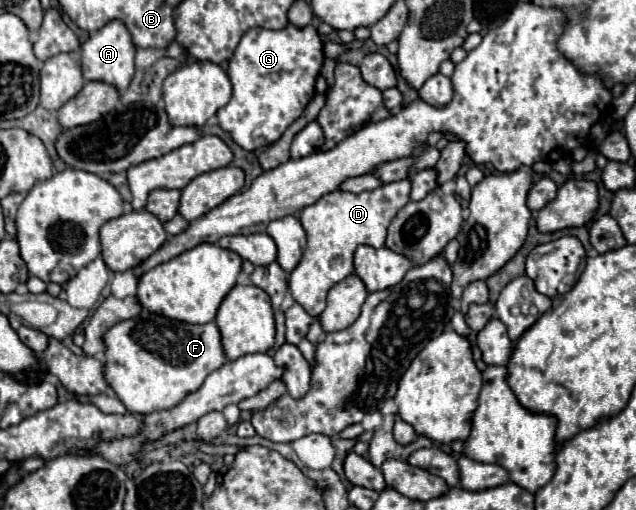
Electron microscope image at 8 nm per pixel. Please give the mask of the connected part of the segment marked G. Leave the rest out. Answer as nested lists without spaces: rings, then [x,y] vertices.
[[[288,24],[282,30],[268,30],[268,28],[258,28],[258,26],[246,30],[228,62],[226,74],[232,82],[232,98],[226,106],[222,106],[216,112],[220,128],[228,132],[232,140],[244,150],[270,146],[284,134],[284,130],[304,112],[306,104],[314,98],[314,84],[320,74],[322,62],[324,62],[322,40],[312,24],[304,28]]]

